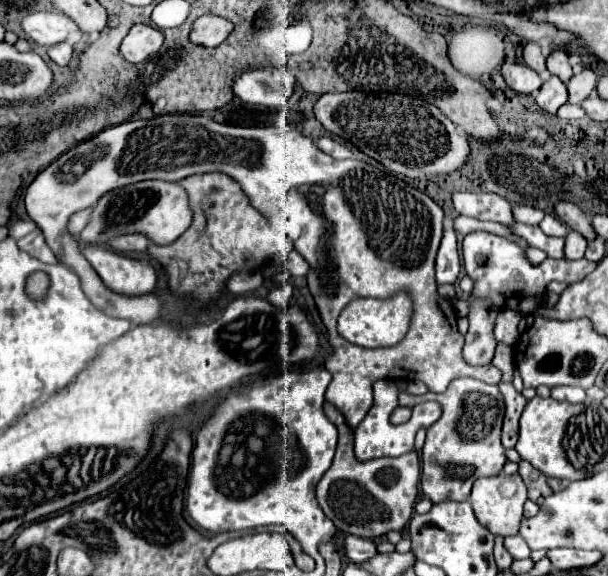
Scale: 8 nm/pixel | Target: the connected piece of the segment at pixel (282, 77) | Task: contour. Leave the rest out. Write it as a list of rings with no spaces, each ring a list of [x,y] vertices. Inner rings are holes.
[[[255,69],[241,73],[233,83],[233,93],[249,103],[249,105],[263,105],[274,111],[275,107],[286,106],[295,87],[295,79],[285,69]]]

